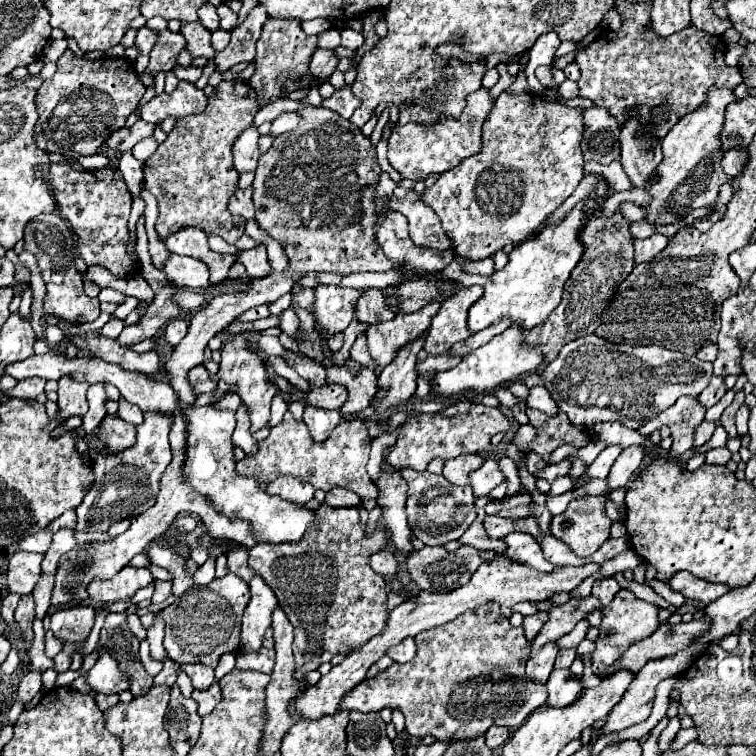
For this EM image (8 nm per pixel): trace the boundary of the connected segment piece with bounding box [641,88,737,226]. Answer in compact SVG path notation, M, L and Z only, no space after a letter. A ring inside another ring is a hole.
M711 88L707 94L707 106L683 116L663 138L663 162L659 164L659 176L647 184L647 194L651 194L651 204L641 206L645 210L645 220L651 224L675 224L687 218L693 210L709 208L719 194L719 186L729 182L729 176L721 170L721 144L719 132L723 128L723 112L729 102L737 100L729 88Z

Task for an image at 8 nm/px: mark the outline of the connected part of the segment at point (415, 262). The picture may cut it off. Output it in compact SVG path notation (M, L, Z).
M389 212L383 220L381 228L377 231L377 242L393 264L395 270L417 270L417 272L441 272L449 262L453 260L453 250L433 250L433 248L421 248L415 246L407 234L407 218L399 212Z

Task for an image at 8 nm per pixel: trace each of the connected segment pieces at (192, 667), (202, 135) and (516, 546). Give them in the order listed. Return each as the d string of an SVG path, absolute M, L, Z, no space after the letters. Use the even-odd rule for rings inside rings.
M185 664L183 670L187 672L187 676L193 680L193 686L197 690L207 690L213 682L215 682L215 674L213 668L207 668L203 664Z
M229 80L217 86L217 92L209 96L209 104L201 114L177 120L167 140L161 142L155 154L145 162L145 182L159 204L159 220L155 224L159 236L165 238L179 228L195 226L207 234L213 232L221 236L227 244L235 244L243 234L245 220L227 210L227 202L239 180L233 168L231 148L239 132L253 126L259 108L257 92L249 88L249 84Z
M513 532L509 536L503 538L505 542L505 552L503 556L507 558L515 558L523 564L529 564L537 570L543 570L543 572L551 572L553 570L553 564L549 564L543 554L541 554L541 546L537 544L537 540L531 536L531 534L525 534L525 532Z

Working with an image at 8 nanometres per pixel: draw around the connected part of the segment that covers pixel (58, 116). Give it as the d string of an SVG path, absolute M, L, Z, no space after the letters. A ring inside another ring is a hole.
M67 48L57 60L55 76L45 80L35 96L39 112L39 120L35 124L37 146L45 152L57 154L97 154L105 146L107 136L125 126L127 116L137 108L145 90L147 88L139 82L133 64L127 58L85 60L75 58Z

